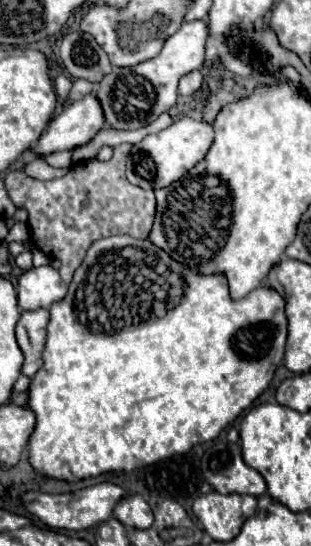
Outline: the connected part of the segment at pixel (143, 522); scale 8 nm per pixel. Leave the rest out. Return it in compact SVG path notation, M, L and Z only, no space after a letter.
M129 495L127 499L121 499L115 507L115 517L125 527L133 529L149 529L153 523L151 509L141 495Z

